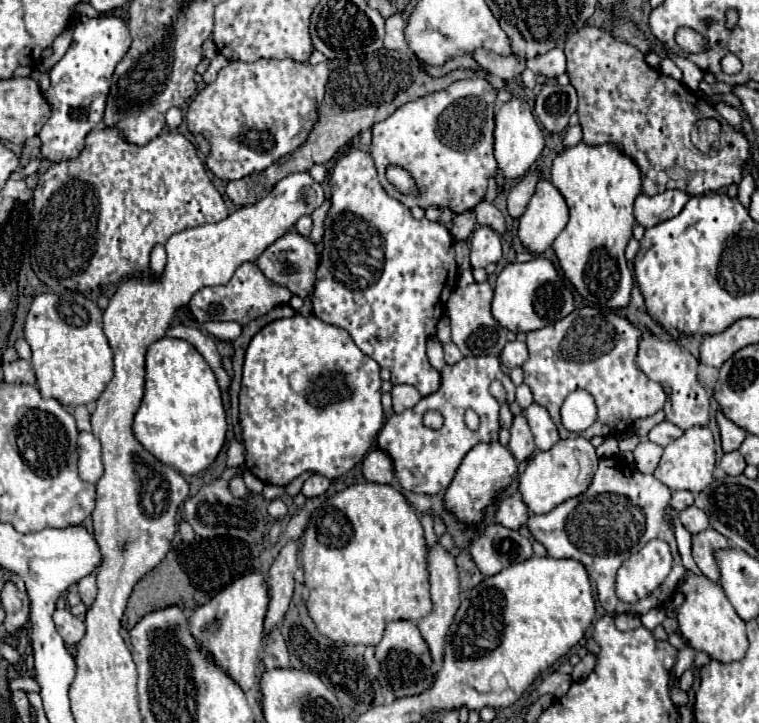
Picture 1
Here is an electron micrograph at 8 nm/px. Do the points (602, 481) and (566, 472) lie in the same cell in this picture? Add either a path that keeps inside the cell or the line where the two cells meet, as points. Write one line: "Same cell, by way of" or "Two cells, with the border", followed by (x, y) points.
Two cells, with the border (530, 514), (542, 515), (543, 513), (548, 513), (557, 505), (563, 503), (563, 501), (584, 493), (593, 480), (599, 458)

